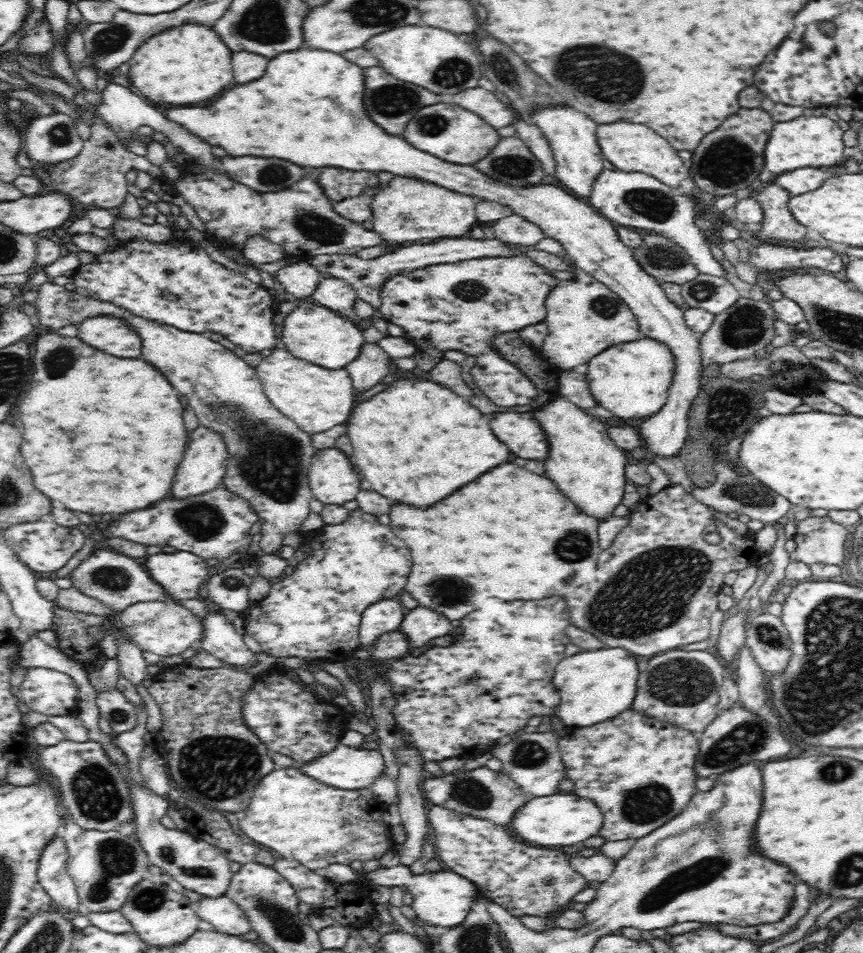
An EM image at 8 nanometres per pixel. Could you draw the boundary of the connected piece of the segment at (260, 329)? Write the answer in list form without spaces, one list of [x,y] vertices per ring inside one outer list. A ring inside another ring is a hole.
[[[130,236],[115,251],[102,253],[96,256],[95,260],[90,259],[87,263],[81,264],[72,277],[75,291],[81,295],[113,302],[134,312],[136,316],[166,324],[180,332],[220,334],[222,339],[236,345],[238,353],[265,355],[278,350],[280,338],[276,337],[274,324],[274,316],[278,312],[275,295],[270,294],[261,284],[252,283],[240,270],[226,268],[220,262],[212,260],[210,254],[202,246],[198,246],[198,242],[192,242],[191,238],[183,236],[178,242],[173,236],[166,241]]]

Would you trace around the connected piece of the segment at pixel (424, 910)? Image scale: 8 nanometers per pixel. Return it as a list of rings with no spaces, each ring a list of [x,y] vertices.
[[[397,865],[391,868],[380,866],[372,872],[366,872],[364,877],[376,886],[403,887],[408,894],[408,901],[413,906],[417,917],[423,924],[436,926],[441,930],[460,926],[468,916],[470,902],[474,898],[474,885],[460,877],[457,873],[440,872],[438,874],[413,874],[406,866]]]

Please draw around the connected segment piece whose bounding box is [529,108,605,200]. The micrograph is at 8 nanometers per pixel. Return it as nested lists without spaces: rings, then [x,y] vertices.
[[[572,108],[543,110],[529,121],[538,125],[548,139],[555,162],[556,180],[572,194],[589,197],[590,200],[596,179],[605,171],[605,156],[597,141],[597,122],[586,114],[574,112]]]

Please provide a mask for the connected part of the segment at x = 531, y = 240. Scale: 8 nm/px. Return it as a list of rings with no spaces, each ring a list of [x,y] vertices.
[[[510,215],[494,221],[494,238],[513,245],[533,246],[544,239],[544,233],[524,218]]]

